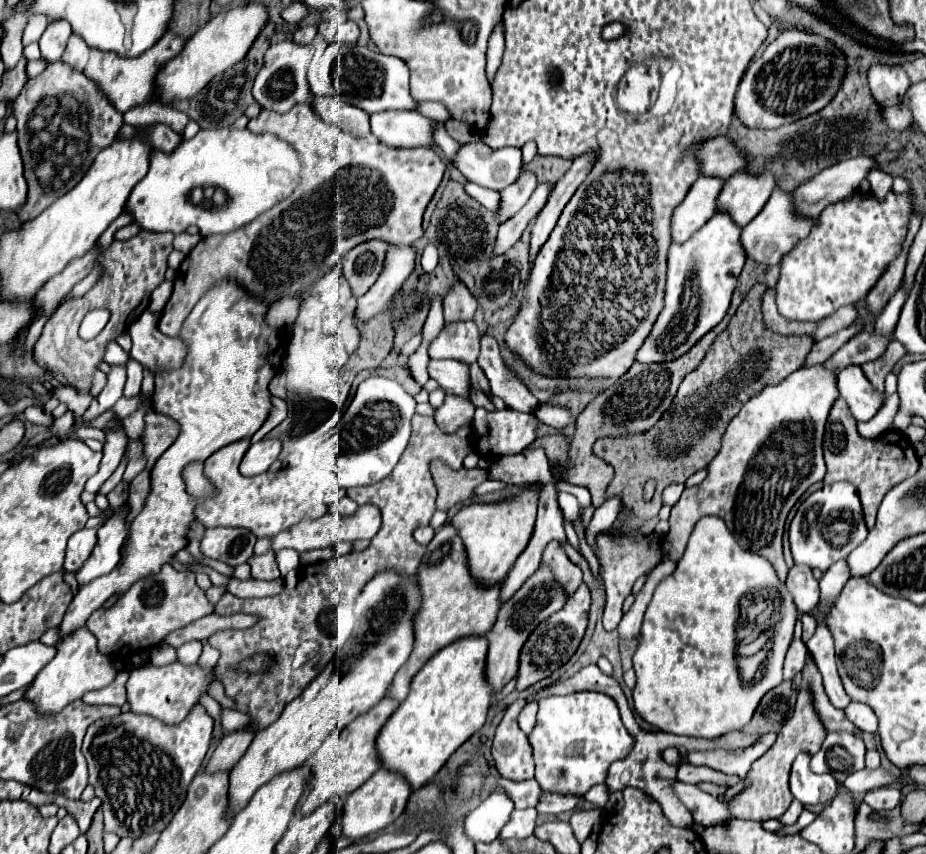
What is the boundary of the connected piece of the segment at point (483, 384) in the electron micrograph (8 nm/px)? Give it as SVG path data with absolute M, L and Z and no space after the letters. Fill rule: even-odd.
M472 363L472 367L470 367L470 377L472 377L474 389L480 389L480 391L484 391L484 393L488 395L488 379L486 379L484 371L480 371L480 365L478 365L478 363Z

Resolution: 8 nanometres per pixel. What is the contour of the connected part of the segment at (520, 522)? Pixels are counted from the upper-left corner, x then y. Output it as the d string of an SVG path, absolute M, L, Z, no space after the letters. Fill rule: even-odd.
M530 487L528 491L520 493L518 497L506 499L502 503L484 503L484 505L468 505L452 517L452 527L456 527L460 539L466 547L468 569L470 575L482 585L496 585L500 583L510 567L514 565L516 557L528 545L528 539L534 529L536 521L536 505L538 505L538 491Z

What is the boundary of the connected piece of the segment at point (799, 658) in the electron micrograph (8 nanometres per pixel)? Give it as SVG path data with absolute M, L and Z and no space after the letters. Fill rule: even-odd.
M794 639L784 661L784 679L792 679L796 673L800 673L804 663L806 663L806 645L800 639Z

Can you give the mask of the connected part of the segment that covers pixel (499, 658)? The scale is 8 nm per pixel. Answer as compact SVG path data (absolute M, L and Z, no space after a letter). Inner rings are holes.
M540 567L514 595L512 599L508 599L508 603L504 603L498 611L498 619L494 623L494 627L486 633L486 639L490 643L488 647L488 657L486 657L486 681L492 687L492 695L496 697L504 685L516 677L518 671L518 655L520 649L524 645L524 641L528 639L528 635L534 631L534 627L538 623L542 623L544 619L548 619L552 613L560 611L566 603L566 593L560 589L560 585L554 581L552 573L548 571L548 567Z

